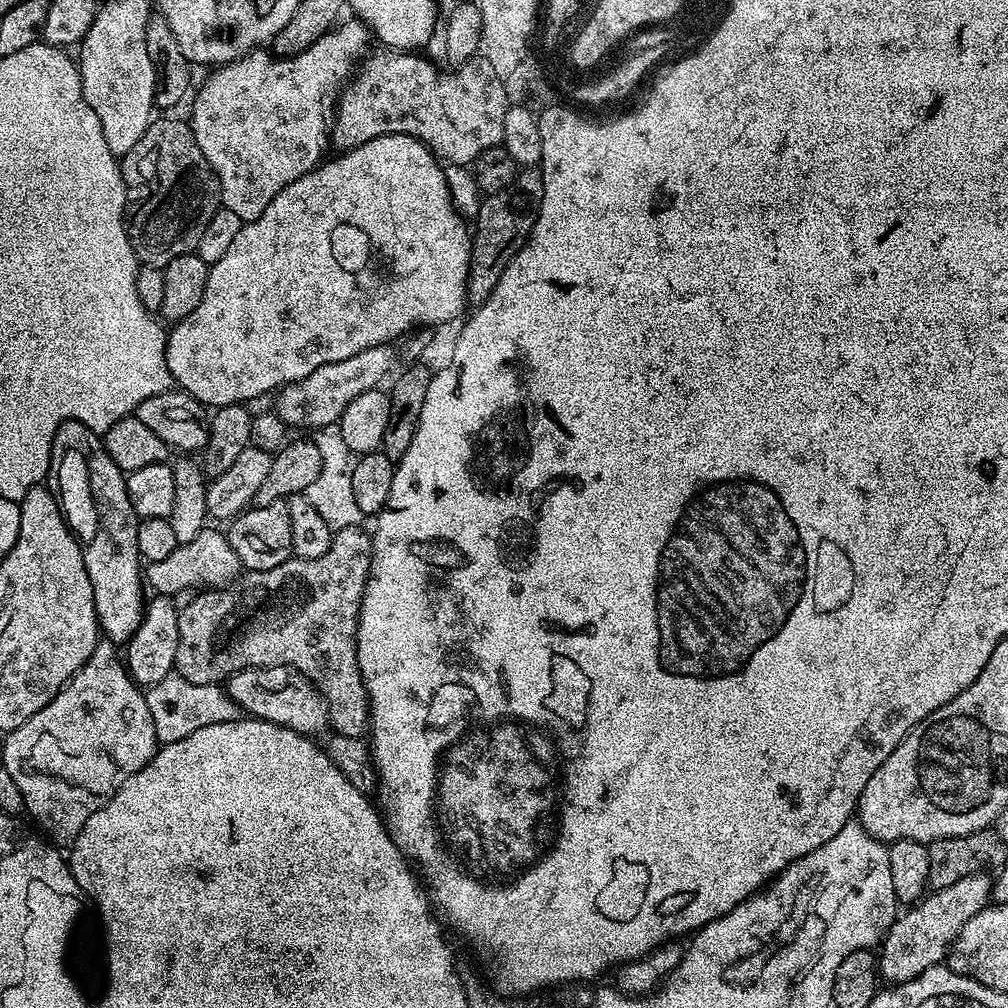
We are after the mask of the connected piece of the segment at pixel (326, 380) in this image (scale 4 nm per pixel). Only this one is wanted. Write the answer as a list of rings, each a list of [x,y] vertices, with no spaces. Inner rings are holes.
[[[379,344],[362,350],[362,354],[354,354],[354,358],[342,358],[342,362],[318,366],[318,370],[314,370],[314,374],[310,374],[305,380],[284,385],[275,397],[277,398],[274,405],[276,415],[281,416],[285,424],[293,429],[317,430],[327,424],[337,423],[346,406],[350,406],[350,402],[354,402],[358,394],[366,394],[371,388],[380,388],[383,380],[389,379],[392,350],[387,344]]]

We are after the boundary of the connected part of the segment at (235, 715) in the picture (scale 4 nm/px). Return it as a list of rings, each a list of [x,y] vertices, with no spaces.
[[[171,674],[149,687],[144,697],[146,706],[150,706],[150,718],[154,718],[154,734],[161,745],[170,742],[182,742],[194,730],[202,726],[214,726],[218,722],[230,722],[241,719],[240,707],[228,697],[220,684],[195,684],[184,676]]]

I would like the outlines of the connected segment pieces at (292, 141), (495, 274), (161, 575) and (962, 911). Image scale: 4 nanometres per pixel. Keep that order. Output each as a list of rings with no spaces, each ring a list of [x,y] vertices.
[[[345,19],[343,22],[337,23],[329,32],[322,34],[322,38],[318,38],[306,50],[295,52],[292,57],[283,54],[276,55],[268,50],[253,50],[240,60],[231,60],[229,64],[213,67],[209,71],[212,73],[205,78],[204,85],[201,88],[199,85],[195,89],[194,99],[191,101],[191,104],[193,103],[192,116],[190,115],[192,133],[198,142],[198,150],[202,150],[202,154],[206,154],[206,162],[210,162],[210,166],[218,178],[221,205],[234,210],[234,214],[238,214],[241,222],[258,218],[258,214],[262,214],[262,210],[266,210],[266,206],[270,206],[270,202],[283,188],[290,186],[290,182],[302,178],[302,174],[306,174],[311,168],[315,168],[317,164],[321,163],[322,157],[325,155],[325,153],[323,154],[324,147],[329,147],[330,144],[330,125],[334,119],[334,109],[339,101],[341,89],[348,83],[358,62],[363,61],[370,52],[370,47],[368,48],[368,38],[370,40],[368,25],[359,19],[351,19],[348,21]]]
[[[539,167],[525,168],[516,173],[516,178],[505,189],[492,195],[485,195],[480,201],[480,209],[474,218],[472,237],[472,253],[470,254],[470,270],[468,271],[468,304],[479,306],[494,294],[494,286],[498,286],[498,278],[510,266],[514,254],[532,234],[532,227],[538,218],[538,210],[542,206],[542,190],[544,177]]]
[[[205,526],[198,538],[193,538],[189,544],[178,545],[167,558],[162,558],[162,562],[147,565],[146,584],[153,593],[174,597],[187,588],[196,590],[203,586],[205,589],[215,590],[235,581],[232,579],[242,572],[238,554],[234,554],[227,535],[221,529],[219,532],[212,527],[216,526]]]
[[[975,872],[954,882],[954,886],[929,891],[919,902],[901,911],[895,922],[888,928],[888,933],[885,934],[878,948],[878,967],[881,977],[889,985],[901,984],[910,978],[916,978],[918,974],[922,974],[922,970],[930,970],[935,964],[944,964],[962,926],[966,926],[966,922],[970,922],[970,918],[974,918],[974,914],[978,914],[989,903],[992,881],[993,877],[988,872]]]

